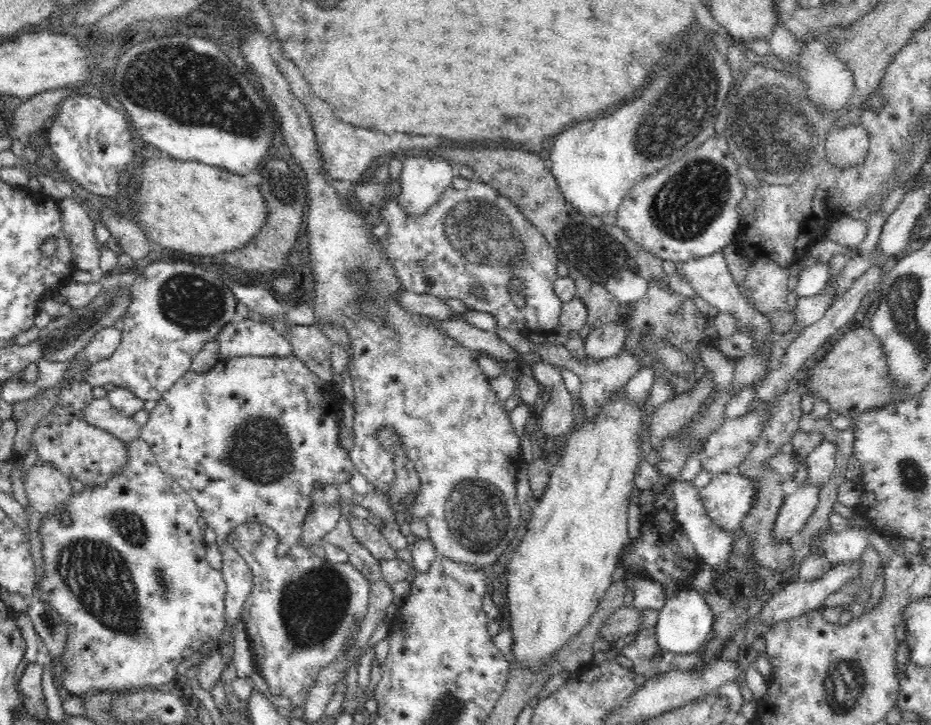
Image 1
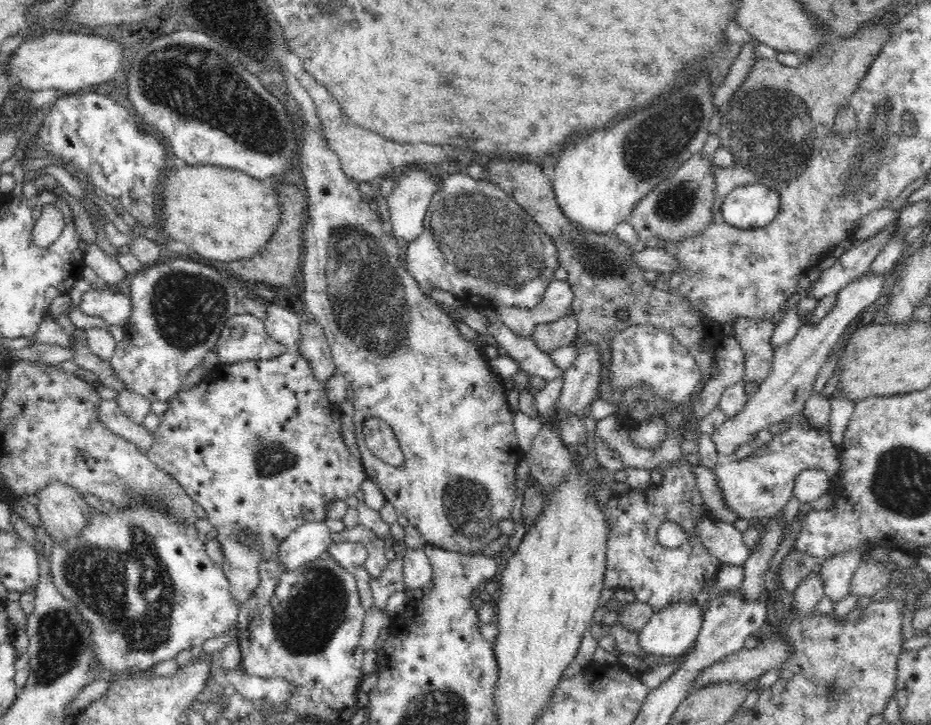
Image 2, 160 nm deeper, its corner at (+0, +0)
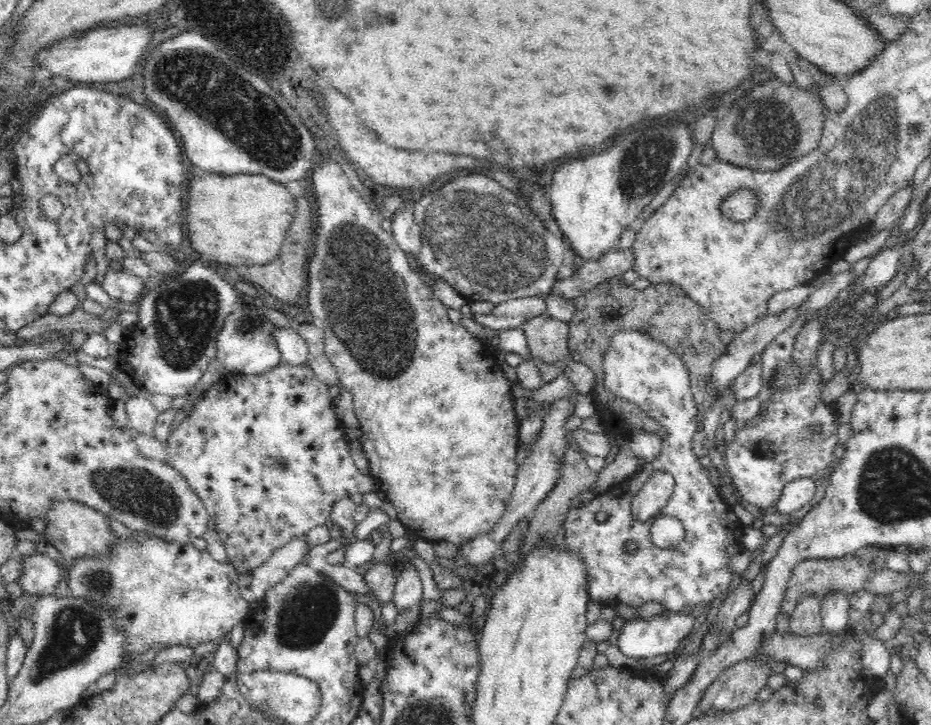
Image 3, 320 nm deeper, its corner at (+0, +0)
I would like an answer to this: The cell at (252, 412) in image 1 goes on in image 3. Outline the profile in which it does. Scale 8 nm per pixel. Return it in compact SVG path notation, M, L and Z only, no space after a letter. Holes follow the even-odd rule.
M281 361L266 374L239 374L228 371L224 376L215 382L200 397L192 408L190 415L175 428L175 431L166 441L168 449L168 463L186 478L190 488L199 496L202 503L208 510L210 519L214 521L214 530L218 533L224 549L227 551L229 564L236 570L238 576L251 575L254 570L262 566L272 557L275 550L283 548L296 538L303 538L310 530L322 526L331 516L334 504L342 498L348 498L354 494L376 492L377 486L369 474L364 474L354 463L352 453L345 438L345 432L337 415L334 412L333 399L328 393L329 386L322 382L308 364L292 366Z

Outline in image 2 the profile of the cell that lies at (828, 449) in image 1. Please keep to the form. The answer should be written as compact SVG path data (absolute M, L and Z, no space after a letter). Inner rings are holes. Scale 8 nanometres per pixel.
M806 468L796 477L793 496L796 496L801 504L811 503L827 494L830 481L831 478L825 470Z

